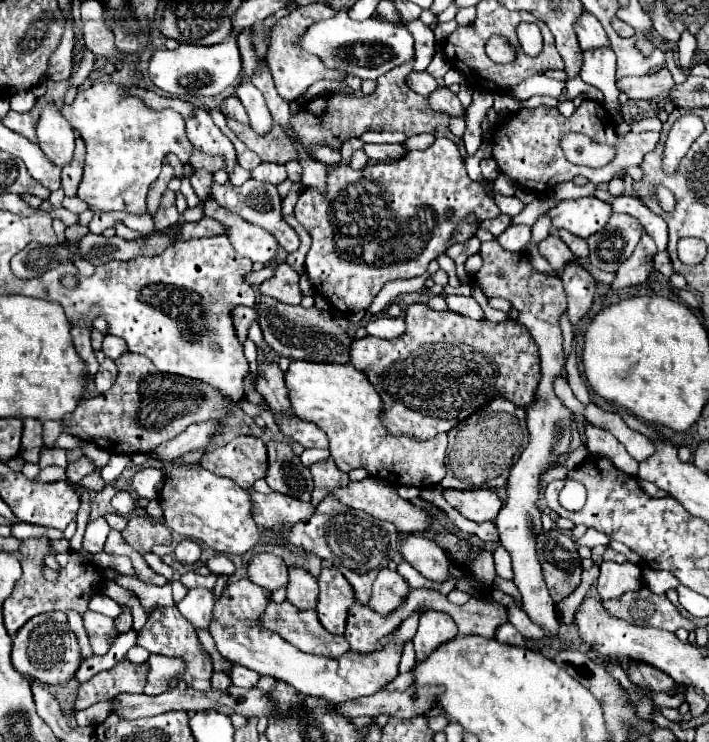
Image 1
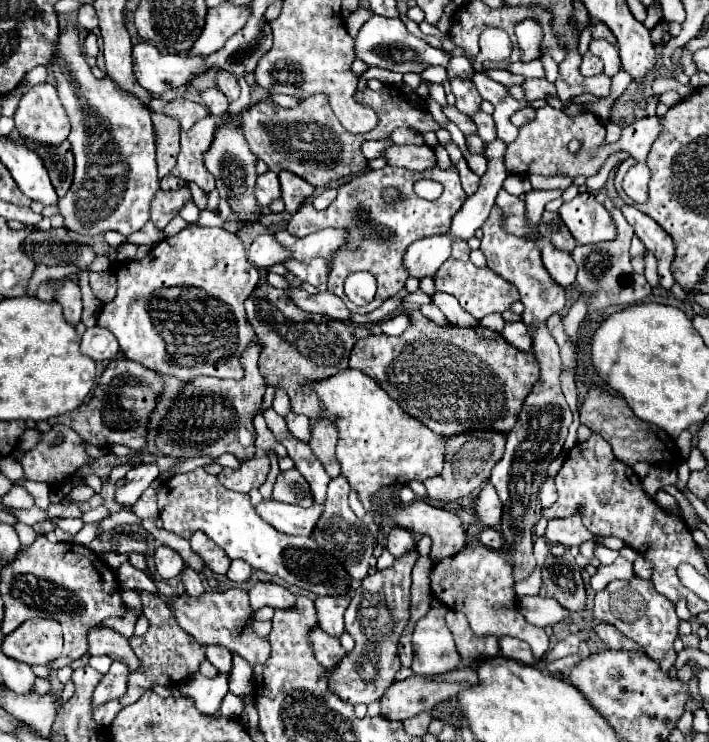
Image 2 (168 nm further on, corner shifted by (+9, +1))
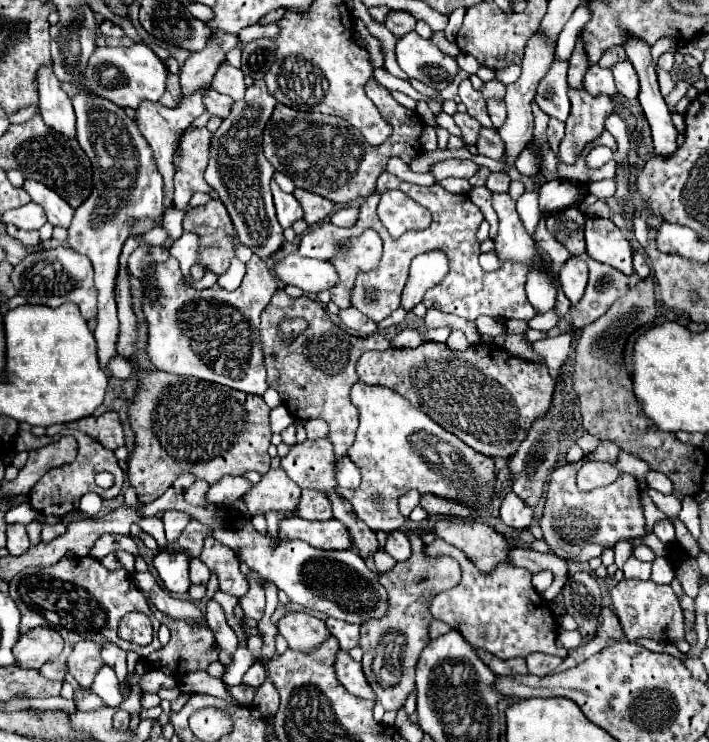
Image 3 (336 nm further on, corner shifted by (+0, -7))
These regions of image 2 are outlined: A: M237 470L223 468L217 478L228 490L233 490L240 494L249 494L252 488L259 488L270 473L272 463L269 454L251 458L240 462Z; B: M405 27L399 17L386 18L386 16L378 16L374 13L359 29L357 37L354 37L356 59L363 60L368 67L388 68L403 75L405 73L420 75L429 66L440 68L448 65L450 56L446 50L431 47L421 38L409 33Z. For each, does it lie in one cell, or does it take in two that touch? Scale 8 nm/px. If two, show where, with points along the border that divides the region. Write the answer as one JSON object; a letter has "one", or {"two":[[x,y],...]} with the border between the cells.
{"A":"one","B":"one"}

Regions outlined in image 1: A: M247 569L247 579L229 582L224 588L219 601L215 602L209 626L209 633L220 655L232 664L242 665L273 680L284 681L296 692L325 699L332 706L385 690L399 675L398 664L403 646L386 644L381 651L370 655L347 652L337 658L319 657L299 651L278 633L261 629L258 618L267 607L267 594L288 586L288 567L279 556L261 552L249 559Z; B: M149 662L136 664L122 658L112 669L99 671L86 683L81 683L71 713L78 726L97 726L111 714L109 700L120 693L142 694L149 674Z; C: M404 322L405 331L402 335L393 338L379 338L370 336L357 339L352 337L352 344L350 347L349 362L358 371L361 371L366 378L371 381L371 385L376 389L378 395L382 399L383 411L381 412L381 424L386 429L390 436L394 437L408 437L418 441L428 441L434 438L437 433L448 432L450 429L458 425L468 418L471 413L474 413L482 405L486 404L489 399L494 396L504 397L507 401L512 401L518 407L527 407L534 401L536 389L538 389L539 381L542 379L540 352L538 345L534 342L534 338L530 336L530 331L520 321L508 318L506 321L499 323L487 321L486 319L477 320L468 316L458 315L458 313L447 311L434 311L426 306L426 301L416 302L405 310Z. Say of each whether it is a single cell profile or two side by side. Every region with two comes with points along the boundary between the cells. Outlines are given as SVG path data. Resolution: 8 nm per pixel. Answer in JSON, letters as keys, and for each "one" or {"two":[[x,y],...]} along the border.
{"A":{"two":[[247,578],[257,584],[267,593]]},"B":{"two":[[108,701],[97,702],[81,709],[73,709]]},"C":"one"}

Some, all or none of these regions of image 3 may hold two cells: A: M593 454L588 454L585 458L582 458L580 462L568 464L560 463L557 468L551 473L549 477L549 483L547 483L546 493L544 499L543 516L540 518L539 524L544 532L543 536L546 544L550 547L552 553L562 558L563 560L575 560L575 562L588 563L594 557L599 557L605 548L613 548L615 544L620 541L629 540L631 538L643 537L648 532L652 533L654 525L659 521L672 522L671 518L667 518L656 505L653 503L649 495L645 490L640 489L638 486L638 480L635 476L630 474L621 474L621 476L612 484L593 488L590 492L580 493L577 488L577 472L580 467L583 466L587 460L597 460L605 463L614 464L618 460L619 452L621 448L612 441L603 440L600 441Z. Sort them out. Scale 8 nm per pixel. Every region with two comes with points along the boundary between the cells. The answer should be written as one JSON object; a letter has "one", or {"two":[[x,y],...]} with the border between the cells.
{"A":{"two":[[641,489],[639,494],[641,496],[641,507],[647,532]]}}

